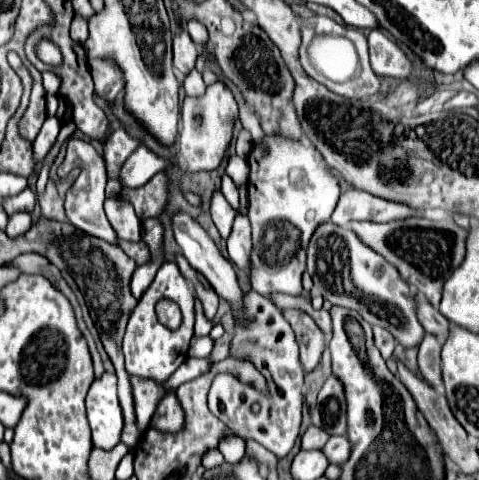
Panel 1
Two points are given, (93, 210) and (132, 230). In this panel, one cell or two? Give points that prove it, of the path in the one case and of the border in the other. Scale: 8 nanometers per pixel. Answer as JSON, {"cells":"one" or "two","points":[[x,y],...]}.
{"cells":"two","points":[[106,197],[104,211],[120,240]]}

